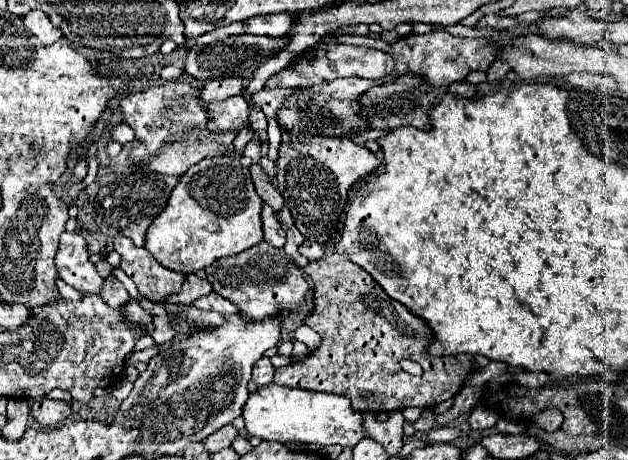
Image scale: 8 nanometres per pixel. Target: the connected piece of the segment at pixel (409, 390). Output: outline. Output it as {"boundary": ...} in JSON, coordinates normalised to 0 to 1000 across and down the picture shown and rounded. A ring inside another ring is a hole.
{"boundary":[[[524,552],[514,565],[492,570],[486,583],[486,596],[498,613],[502,630],[502,674],[486,696],[492,713],[498,713],[505,726],[511,726],[511,752],[495,765],[479,787],[463,787],[460,796],[441,800],[435,830],[444,839],[463,839],[463,843],[486,843],[502,852],[530,852],[546,857],[559,865],[562,887],[575,896],[626,896],[642,891],[651,883],[664,887],[689,887],[715,865],[721,865],[744,817],[753,809],[753,774],[750,770],[721,770],[721,774],[683,774],[677,757],[689,739],[689,722],[683,709],[664,691],[661,683],[651,683],[651,674],[635,661],[632,652],[619,648],[607,622],[568,574],[562,574],[549,552]],[[651,778],[674,796],[670,817],[651,817],[639,800],[639,783]]]}

